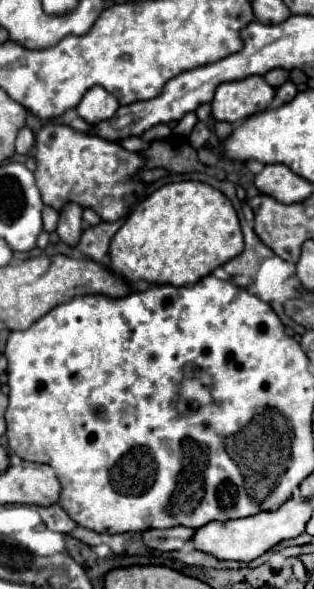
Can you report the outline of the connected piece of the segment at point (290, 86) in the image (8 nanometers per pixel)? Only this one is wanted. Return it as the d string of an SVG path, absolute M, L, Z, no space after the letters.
M286 81L282 87L276 89L276 97L278 97L278 101L282 101L282 103L288 103L290 99L294 99L296 93L298 93L298 91L296 91L296 85L294 85L292 81Z

